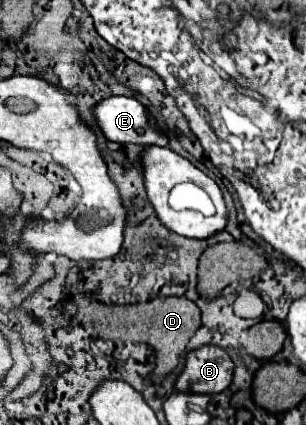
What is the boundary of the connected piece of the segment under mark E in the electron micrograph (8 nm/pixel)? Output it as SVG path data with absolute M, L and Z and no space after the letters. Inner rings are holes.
M110 96L94 104L92 114L106 140L120 144L166 146L168 138L158 130L146 108L128 96Z

